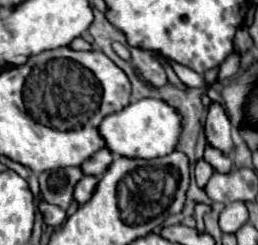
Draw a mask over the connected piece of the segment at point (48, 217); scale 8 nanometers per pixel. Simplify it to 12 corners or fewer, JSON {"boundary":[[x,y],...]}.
{"boundary":[[38,202],[42,222],[60,226],[66,212],[60,206]]}

